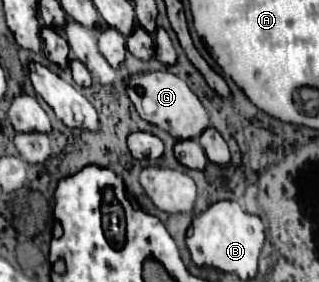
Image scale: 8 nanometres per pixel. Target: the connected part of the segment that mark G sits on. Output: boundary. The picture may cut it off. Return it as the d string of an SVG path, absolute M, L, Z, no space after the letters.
M155 71L155 73L145 73L145 75L133 75L129 97L145 121L153 123L155 127L159 127L161 131L169 133L171 137L179 141L197 139L207 127L211 127L209 113L199 101L199 97L189 89L189 85L183 79L175 77L173 73Z

